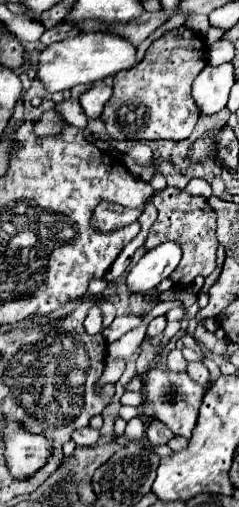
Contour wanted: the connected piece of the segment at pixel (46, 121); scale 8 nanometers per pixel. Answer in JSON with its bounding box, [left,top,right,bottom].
[34,108,68,136]

